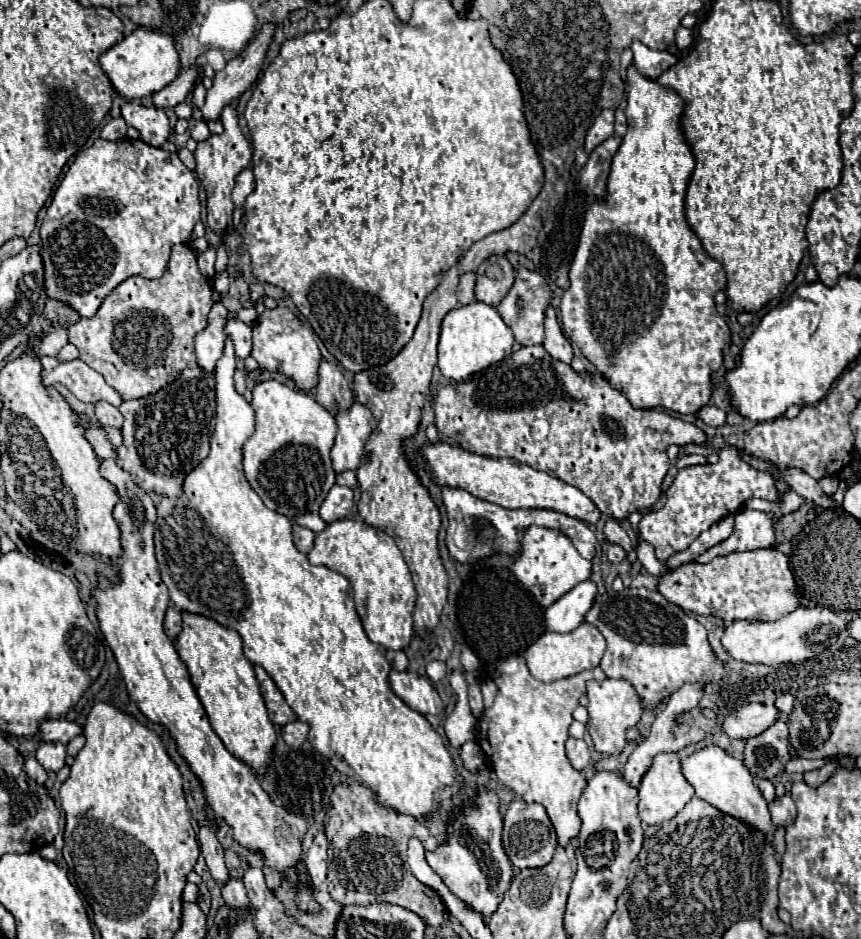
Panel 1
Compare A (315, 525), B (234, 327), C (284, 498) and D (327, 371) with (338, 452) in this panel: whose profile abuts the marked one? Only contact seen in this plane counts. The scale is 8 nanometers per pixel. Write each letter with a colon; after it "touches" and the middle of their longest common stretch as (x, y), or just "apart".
A: apart
B: apart
C: touches (331, 447)
D: touches (345, 410)

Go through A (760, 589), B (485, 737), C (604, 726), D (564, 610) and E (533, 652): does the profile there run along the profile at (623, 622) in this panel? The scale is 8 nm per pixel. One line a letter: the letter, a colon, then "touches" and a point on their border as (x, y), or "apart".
A: touches (673, 603)
B: touches (603, 671)
C: touches (633, 687)
D: touches (590, 607)
E: touches (602, 636)

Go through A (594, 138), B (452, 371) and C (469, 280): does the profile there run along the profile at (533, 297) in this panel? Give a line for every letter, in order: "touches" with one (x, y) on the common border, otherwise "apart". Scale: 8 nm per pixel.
A: apart
B: touches (506, 325)
C: apart

